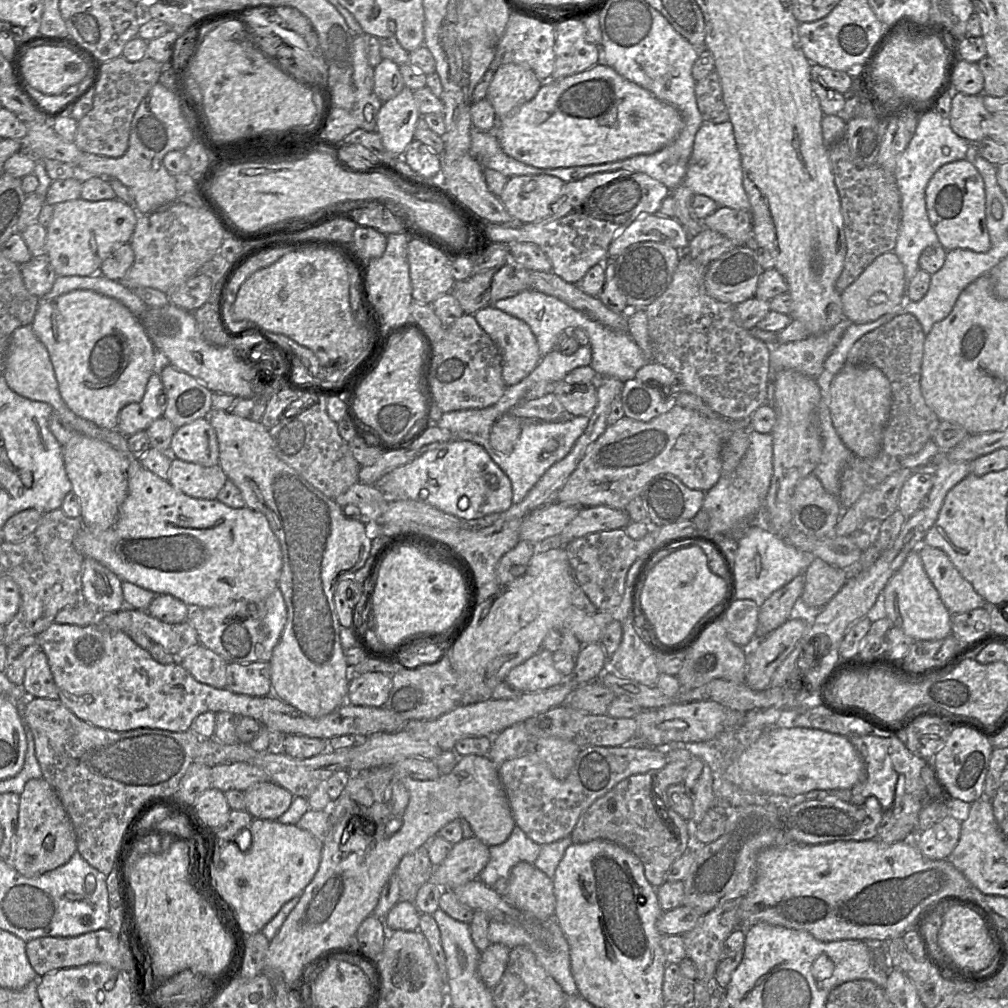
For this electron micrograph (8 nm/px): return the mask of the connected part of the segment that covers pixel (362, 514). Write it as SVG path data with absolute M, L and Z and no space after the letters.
M359 482L334 500L345 516L364 524L375 524L388 504L388 497L376 485Z

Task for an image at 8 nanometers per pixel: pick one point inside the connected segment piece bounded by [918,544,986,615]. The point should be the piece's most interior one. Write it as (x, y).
(959, 596)

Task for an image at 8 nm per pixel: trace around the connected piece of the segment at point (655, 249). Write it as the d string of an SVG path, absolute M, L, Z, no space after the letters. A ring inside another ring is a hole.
M646 241L626 248L615 258L616 282L628 309L646 309L668 288L678 266L681 251L664 243Z

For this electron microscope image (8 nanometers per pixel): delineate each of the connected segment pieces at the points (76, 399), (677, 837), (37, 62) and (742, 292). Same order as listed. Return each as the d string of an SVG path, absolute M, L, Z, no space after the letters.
M73 290L52 300L41 301L37 306L31 326L37 338L44 344L48 351L57 380L59 394L66 406L75 415L95 423L100 428L108 430L117 429L118 414L120 410L129 403L141 401L149 377L155 372L155 347L139 318L125 305L114 298L98 294L91 290Z
M686 747L667 748L664 767L620 781L580 815L570 834L572 843L604 840L625 848L640 859L646 879L658 888L672 863L691 848L689 821L670 807L667 788L683 783L694 757Z
M38 45L25 53L22 71L29 88L44 94L64 95L72 88L91 81L96 67L90 60L66 47Z
M753 244L737 246L709 264L704 277L706 292L718 301L737 305L755 297L763 271Z

